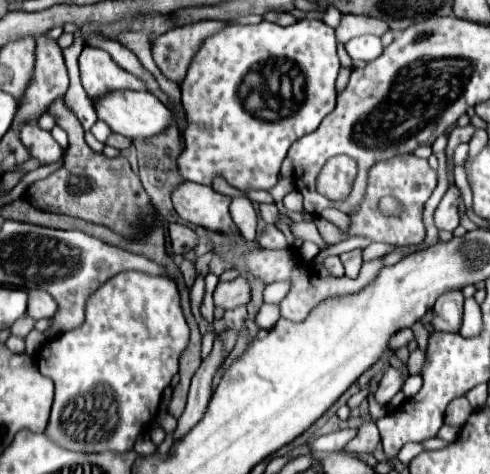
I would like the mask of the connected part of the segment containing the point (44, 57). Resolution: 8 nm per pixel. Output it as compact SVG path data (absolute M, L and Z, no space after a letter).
M46 33L38 35L36 37L36 65L34 65L34 73L32 73L32 79L28 83L28 89L24 93L24 97L20 99L20 105L18 105L18 113L14 117L14 123L12 123L12 131L20 133L18 129L26 123L34 123L38 121L40 115L46 113L48 105L56 99L56 97L62 97L66 91L68 91L68 83L70 83L70 77L68 77L68 69L66 69L66 63L64 63L64 55L62 55L62 49L58 47L58 43L54 39L50 39Z

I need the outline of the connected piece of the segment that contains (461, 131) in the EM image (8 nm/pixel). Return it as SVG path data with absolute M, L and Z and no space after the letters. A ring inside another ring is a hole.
M472 125L456 127L456 129L450 133L446 153L448 153L448 155L452 155L452 153L454 153L454 149L456 149L456 145L460 145L460 143L468 143L468 141L470 141L470 137L472 137L472 133L474 133L474 127L472 127Z

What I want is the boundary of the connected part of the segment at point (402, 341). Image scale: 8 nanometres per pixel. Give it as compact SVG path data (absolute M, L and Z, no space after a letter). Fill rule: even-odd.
M406 328L397 332L389 341L389 347L391 350L397 350L402 346L407 345L411 340L413 340L414 333L410 328Z

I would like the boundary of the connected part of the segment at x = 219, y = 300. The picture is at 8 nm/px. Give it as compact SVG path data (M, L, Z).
M238 277L228 283L218 283L214 291L214 305L222 307L224 311L246 305L250 299L250 285L244 277Z

